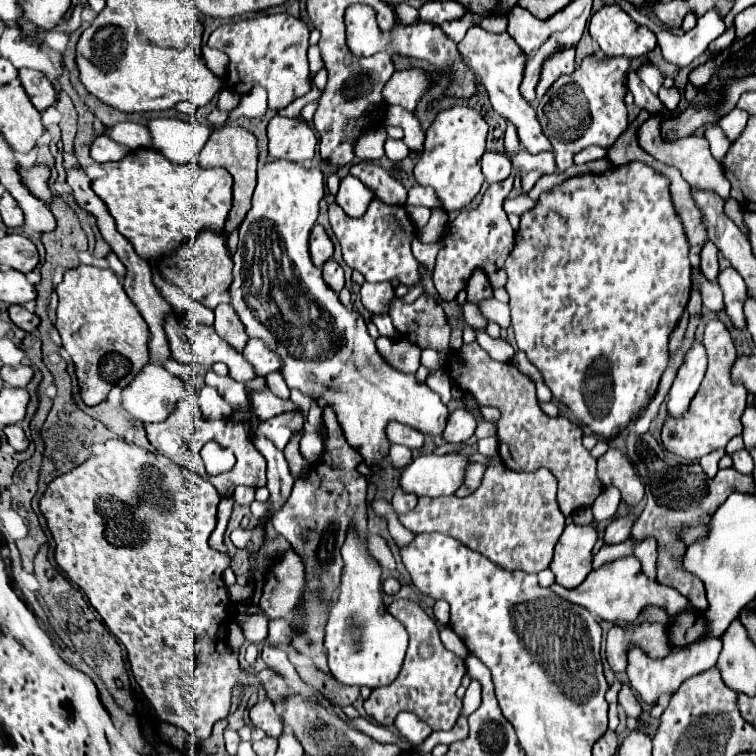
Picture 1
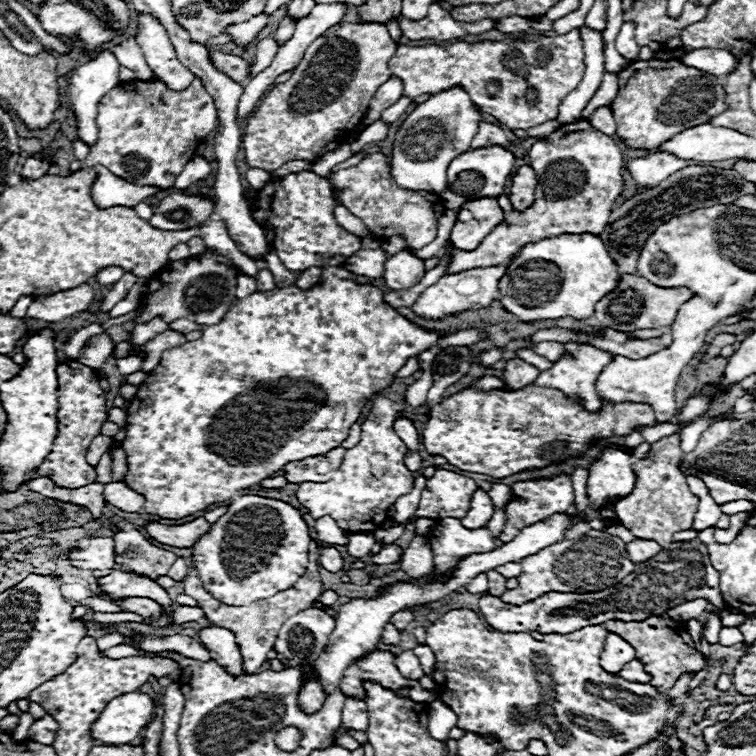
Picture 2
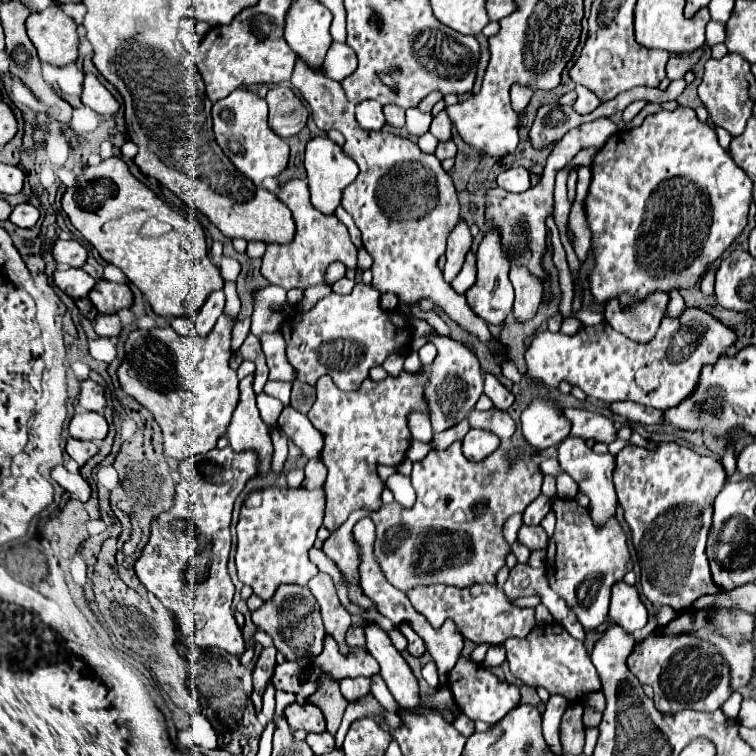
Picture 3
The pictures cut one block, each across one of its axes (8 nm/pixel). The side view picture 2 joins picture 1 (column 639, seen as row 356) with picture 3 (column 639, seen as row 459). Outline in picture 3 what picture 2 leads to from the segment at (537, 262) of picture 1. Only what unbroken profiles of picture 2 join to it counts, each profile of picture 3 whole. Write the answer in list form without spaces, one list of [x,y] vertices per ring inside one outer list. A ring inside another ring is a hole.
[[[678,108],[674,112],[662,110],[658,114],[646,116],[642,126],[638,126],[638,128],[616,132],[598,150],[590,170],[592,170],[592,182],[590,182],[588,196],[584,200],[584,210],[586,210],[588,228],[592,232],[592,256],[594,256],[594,266],[588,272],[588,292],[592,294],[596,304],[608,304],[610,300],[616,298],[616,300],[620,300],[624,310],[630,310],[636,304],[644,302],[652,292],[658,292],[658,290],[672,292],[674,288],[676,290],[692,288],[706,274],[708,266],[712,262],[716,262],[728,250],[728,246],[734,242],[734,238],[746,228],[748,208],[752,204],[752,180],[748,176],[744,176],[744,170],[738,164],[734,164],[732,156],[718,144],[714,128],[708,122],[700,122],[692,108]]]

